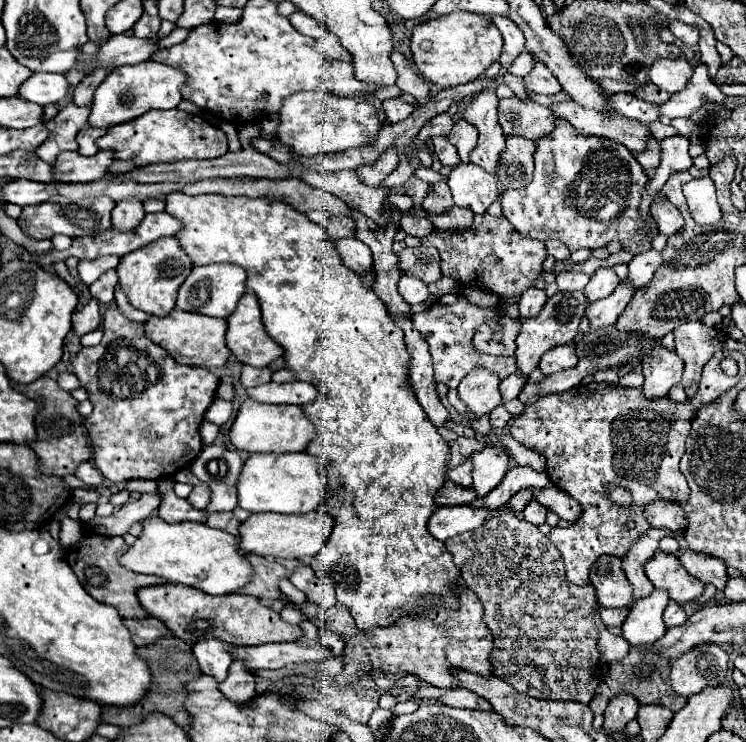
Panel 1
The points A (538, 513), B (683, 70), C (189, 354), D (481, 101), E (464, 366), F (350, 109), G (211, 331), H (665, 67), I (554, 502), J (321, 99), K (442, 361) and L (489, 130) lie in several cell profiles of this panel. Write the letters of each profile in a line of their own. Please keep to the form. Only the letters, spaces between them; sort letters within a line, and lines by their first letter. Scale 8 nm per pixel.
A
B H
C G
D L
E K
F J
I

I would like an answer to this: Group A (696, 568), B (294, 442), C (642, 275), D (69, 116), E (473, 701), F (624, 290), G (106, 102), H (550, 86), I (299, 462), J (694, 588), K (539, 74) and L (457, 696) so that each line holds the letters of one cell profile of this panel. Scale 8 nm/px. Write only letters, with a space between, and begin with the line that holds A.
A
B
C
D
E L
F
G
H K
I
J

